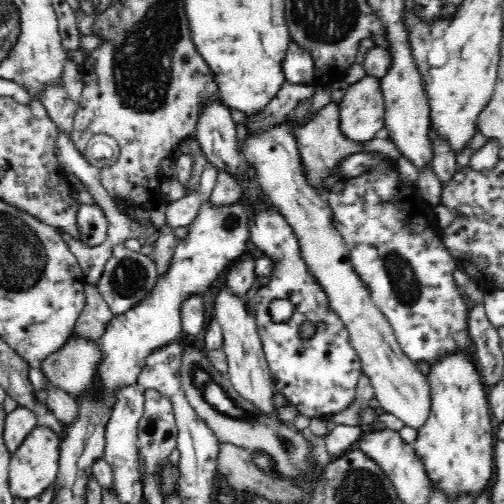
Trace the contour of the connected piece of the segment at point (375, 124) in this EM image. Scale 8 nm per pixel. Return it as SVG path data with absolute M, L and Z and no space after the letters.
M366 75L350 84L338 103L339 127L344 138L363 143L385 128L385 102L380 80Z

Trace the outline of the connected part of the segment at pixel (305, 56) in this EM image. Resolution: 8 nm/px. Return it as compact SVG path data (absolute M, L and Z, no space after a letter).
M291 40L282 61L285 80L294 84L312 84L314 78L314 59L296 40Z

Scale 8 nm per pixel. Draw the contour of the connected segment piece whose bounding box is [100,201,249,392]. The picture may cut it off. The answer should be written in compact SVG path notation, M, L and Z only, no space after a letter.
M208 201L202 204L199 214L190 225L188 238L174 250L168 276L158 280L156 288L134 308L115 315L101 336L100 345L104 346L104 353L107 354L102 368L103 388L107 388L107 392L121 385L137 384L140 374L137 365L141 358L162 345L177 342L183 332L179 316L181 302L192 292L205 293L237 259L246 254L248 220L249 216L246 216L240 201L230 208L210 208Z

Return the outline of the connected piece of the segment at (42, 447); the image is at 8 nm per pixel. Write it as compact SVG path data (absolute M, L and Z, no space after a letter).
M38 425L28 433L22 444L16 448L16 452L11 453L9 482L13 496L29 499L40 495L56 482L61 455L60 443L60 439L50 428Z

